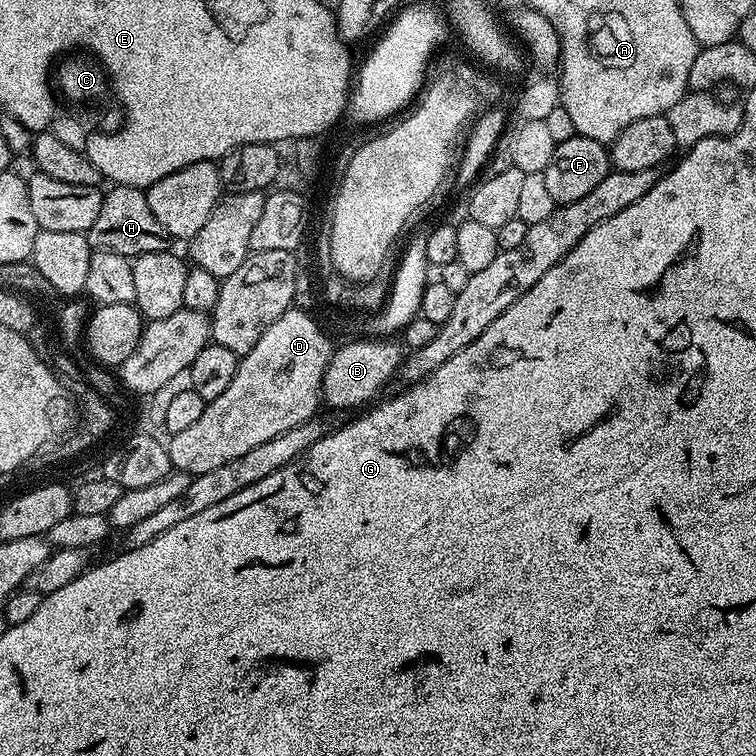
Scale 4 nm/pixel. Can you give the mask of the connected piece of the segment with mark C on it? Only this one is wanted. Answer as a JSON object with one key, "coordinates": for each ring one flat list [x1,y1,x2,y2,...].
{"coordinates":[[68,44,68,48,60,48,60,52,48,60,44,80,54,85,48,92,48,100,52,100,52,108,59,118,35,128,31,132,33,140,49,132,62,138,66,146,77,148,89,160,92,157,90,146,96,136,121,136,124,128,128,128,128,107,117,101,114,90,116,76,112,76,112,68,108,68,104,56,100,56,92,44]]}

